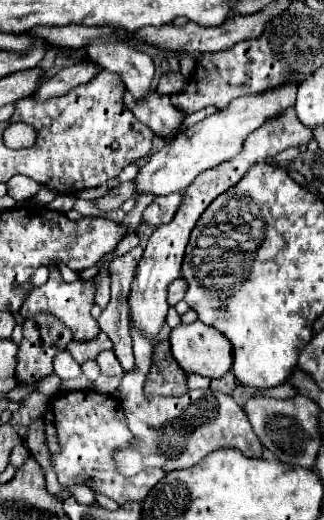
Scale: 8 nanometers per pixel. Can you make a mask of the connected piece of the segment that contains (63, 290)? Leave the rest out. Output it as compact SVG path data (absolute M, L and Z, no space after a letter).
M50 266L48 282L28 290L28 298L24 298L24 304L22 304L22 308L18 312L20 312L20 316L24 320L28 320L32 316L38 316L38 314L52 314L54 318L58 318L64 326L68 326L72 330L72 338L76 342L88 342L100 332L98 330L98 322L90 316L90 310L94 306L94 292L96 292L96 280L66 282L60 276L58 268Z

